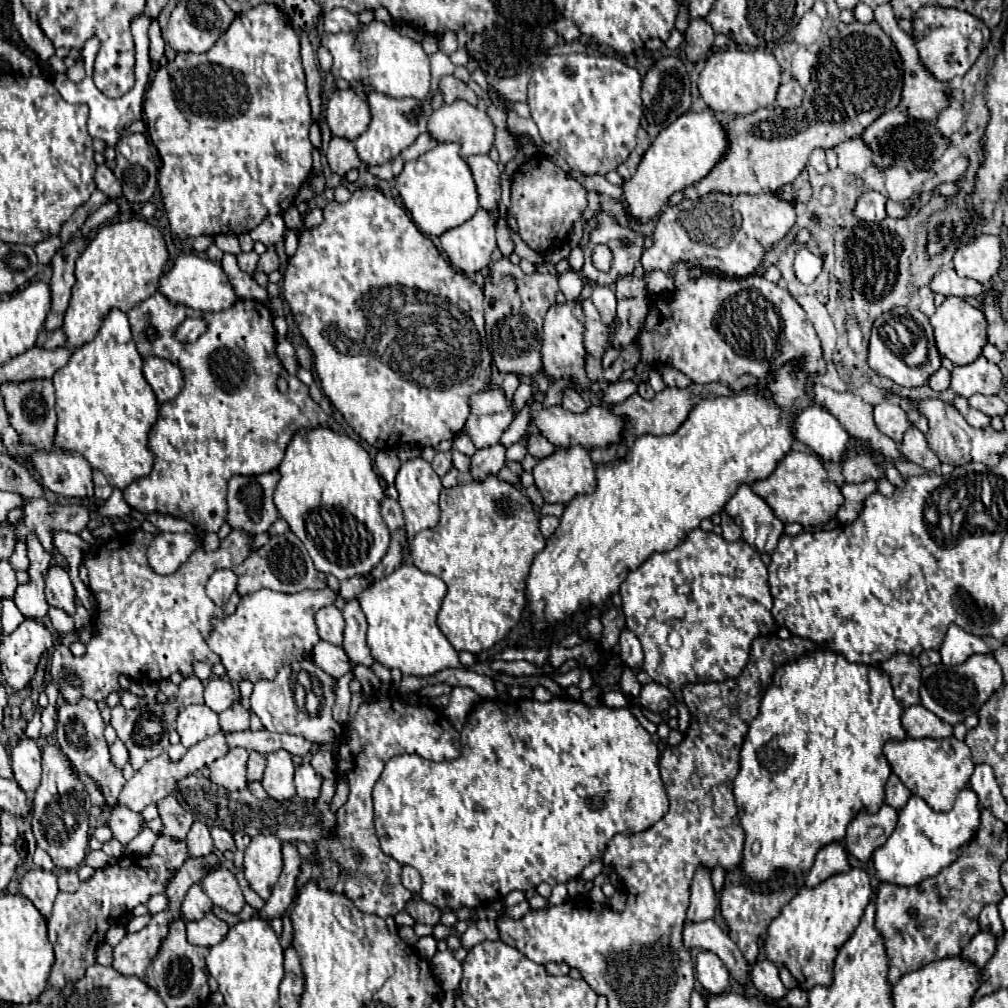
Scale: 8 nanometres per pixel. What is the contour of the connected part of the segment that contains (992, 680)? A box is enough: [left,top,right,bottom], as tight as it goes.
[919,654,1003,724]

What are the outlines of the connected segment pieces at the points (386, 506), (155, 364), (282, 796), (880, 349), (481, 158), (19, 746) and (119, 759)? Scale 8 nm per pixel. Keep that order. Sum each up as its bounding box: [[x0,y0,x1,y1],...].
[[381,498,405,532],[143,356,183,404],[263,750,295,800],[869,309,941,388],[465,154,501,210],[11,738,41,794],[109,740,129,768]]

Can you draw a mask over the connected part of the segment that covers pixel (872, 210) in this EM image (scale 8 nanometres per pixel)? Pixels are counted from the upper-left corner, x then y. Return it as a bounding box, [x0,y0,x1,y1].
[855,192,887,222]

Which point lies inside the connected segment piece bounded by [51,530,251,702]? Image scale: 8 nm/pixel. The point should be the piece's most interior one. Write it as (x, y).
(149, 626)

